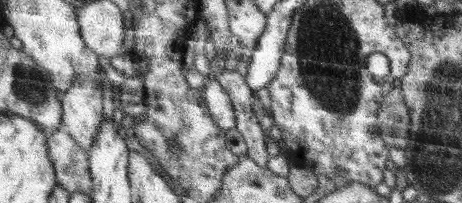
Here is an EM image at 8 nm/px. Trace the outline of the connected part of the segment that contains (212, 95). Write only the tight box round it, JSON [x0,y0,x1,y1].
[203,81,236,132]

